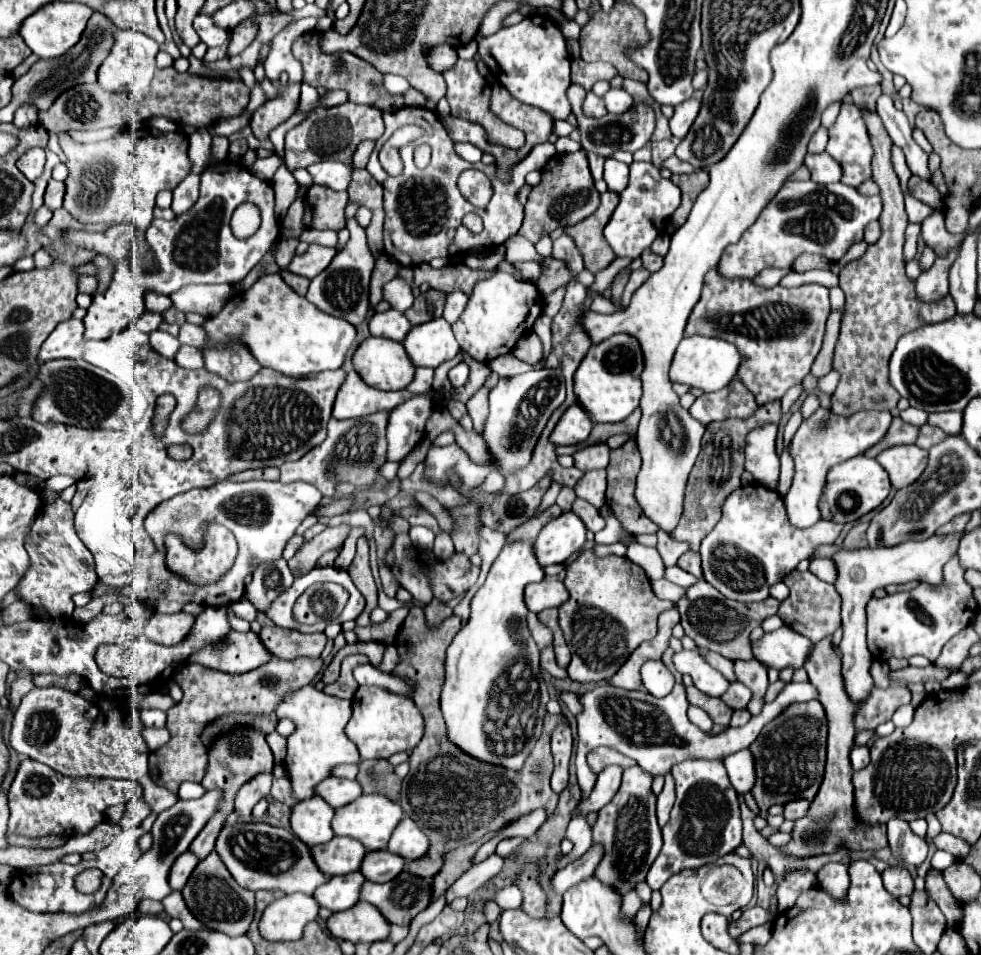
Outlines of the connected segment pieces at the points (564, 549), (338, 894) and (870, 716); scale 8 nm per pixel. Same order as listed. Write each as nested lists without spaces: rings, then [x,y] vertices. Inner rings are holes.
[[[572,511],[552,519],[536,537],[536,557],[542,567],[564,563],[586,543],[586,525]]]
[[[360,871],[332,877],[328,883],[314,891],[314,899],[320,907],[330,911],[346,911],[360,901],[360,885],[364,885],[364,875]]]
[[[874,687],[870,695],[856,705],[854,713],[854,727],[856,731],[864,729],[876,729],[880,723],[890,721],[892,713],[910,703],[910,691],[908,689],[880,689]]]

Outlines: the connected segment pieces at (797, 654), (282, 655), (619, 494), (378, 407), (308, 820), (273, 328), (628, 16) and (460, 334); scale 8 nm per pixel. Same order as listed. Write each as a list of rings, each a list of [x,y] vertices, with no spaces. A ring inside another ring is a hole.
[[[790,627],[764,633],[762,641],[752,645],[754,657],[778,671],[786,667],[792,667],[794,671],[802,669],[812,649],[814,649],[814,643],[804,635],[798,635]]]
[[[276,625],[262,627],[260,639],[264,647],[278,659],[296,659],[296,657],[320,657],[326,635],[324,633],[300,633],[294,629],[282,629]]]
[[[626,441],[620,449],[610,451],[610,465],[608,465],[608,491],[606,491],[606,503],[612,507],[612,511],[616,513],[616,517],[620,519],[620,523],[624,525],[626,531],[630,531],[632,535],[642,535],[642,533],[656,533],[658,527],[644,515],[642,507],[636,503],[634,497],[634,489],[636,489],[636,475],[640,471],[642,459],[640,453],[636,449],[636,441]]]
[[[350,371],[344,385],[340,387],[334,403],[332,417],[336,419],[358,419],[362,415],[372,415],[376,411],[392,411],[400,403],[416,397],[416,393],[410,393],[406,389],[402,391],[380,391],[370,385],[366,385],[356,371]]]
[[[314,795],[312,799],[304,799],[292,807],[292,817],[290,817],[292,831],[300,839],[304,839],[308,847],[328,843],[334,837],[332,833],[334,811],[336,809],[318,795]]]
[[[279,273],[264,275],[248,291],[234,295],[218,315],[210,317],[204,323],[204,329],[208,331],[212,341],[226,341],[232,337],[242,337],[242,341],[248,345],[248,349],[252,351],[252,355],[258,359],[262,367],[276,369],[288,377],[306,377],[312,373],[338,369],[344,363],[344,357],[356,339],[354,325],[320,311],[306,297],[296,295],[284,283]]]
[[[614,3],[614,9],[610,13],[604,13],[604,11],[594,13],[590,17],[588,25],[582,27],[582,33],[580,33],[580,57],[586,63],[608,61],[618,69],[618,75],[646,83],[648,81],[648,73],[642,67],[636,67],[626,55],[628,49],[642,47],[644,43],[648,43],[648,29],[644,25],[644,15],[632,5]]]
[[[496,269],[496,273],[490,279],[476,283],[468,307],[452,325],[452,331],[462,351],[470,353],[476,361],[488,363],[498,355],[510,353],[516,347],[520,335],[524,335],[524,331],[530,331],[540,315],[542,295],[538,293],[538,289],[530,281],[518,281],[514,275]]]

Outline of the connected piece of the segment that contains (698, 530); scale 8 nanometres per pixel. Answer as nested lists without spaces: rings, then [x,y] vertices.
[[[768,403],[756,411],[750,419],[726,419],[718,423],[706,425],[706,433],[702,439],[702,451],[700,457],[688,477],[686,485],[686,497],[684,497],[684,511],[680,517],[680,523],[672,531],[674,541],[682,541],[690,545],[690,551],[698,551],[700,541],[706,537],[708,531],[718,523],[720,519],[720,505],[726,499],[726,495],[742,485],[742,473],[744,473],[744,439],[748,431],[754,431],[756,427],[778,423],[780,421],[780,403]]]

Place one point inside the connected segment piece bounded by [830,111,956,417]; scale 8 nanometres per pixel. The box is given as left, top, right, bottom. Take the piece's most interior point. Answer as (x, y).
(881, 305)

